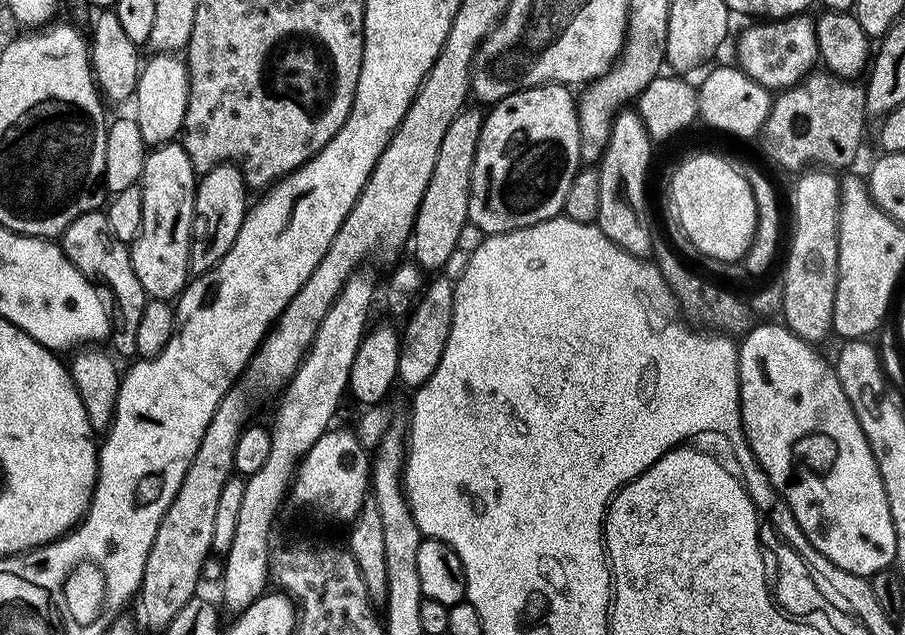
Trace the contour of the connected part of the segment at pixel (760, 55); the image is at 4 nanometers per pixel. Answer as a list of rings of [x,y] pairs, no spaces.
[[[801,14],[751,24],[754,25],[741,34],[736,50],[739,67],[752,80],[769,90],[783,90],[797,85],[813,71],[819,52],[815,21],[811,17]]]

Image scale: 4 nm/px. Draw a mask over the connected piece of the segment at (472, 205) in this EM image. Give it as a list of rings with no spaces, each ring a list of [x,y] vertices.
[[[540,84],[536,88],[524,88],[521,92],[510,94],[491,105],[490,111],[484,117],[481,136],[478,138],[477,153],[474,154],[472,187],[469,194],[468,219],[472,224],[476,223],[476,228],[480,231],[480,234],[509,232],[510,230],[525,228],[526,226],[534,226],[538,222],[549,220],[563,213],[564,203],[570,191],[571,183],[574,182],[576,173],[582,168],[580,158],[580,123],[578,122],[578,114],[576,113],[578,100],[574,92],[572,96],[572,92],[573,89],[571,87],[563,84]]]

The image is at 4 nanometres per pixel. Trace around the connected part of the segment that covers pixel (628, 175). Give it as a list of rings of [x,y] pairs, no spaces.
[[[621,110],[612,124],[612,133],[598,161],[601,193],[595,223],[622,250],[644,258],[651,253],[652,220],[648,217],[648,167],[652,164],[654,141],[648,135],[639,111]]]

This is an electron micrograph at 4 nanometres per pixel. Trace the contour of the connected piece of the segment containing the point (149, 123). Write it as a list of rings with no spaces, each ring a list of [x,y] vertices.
[[[157,53],[150,58],[143,63],[139,81],[136,83],[134,119],[138,122],[145,145],[153,148],[171,143],[181,133],[188,105],[190,82],[187,63],[177,55]]]

